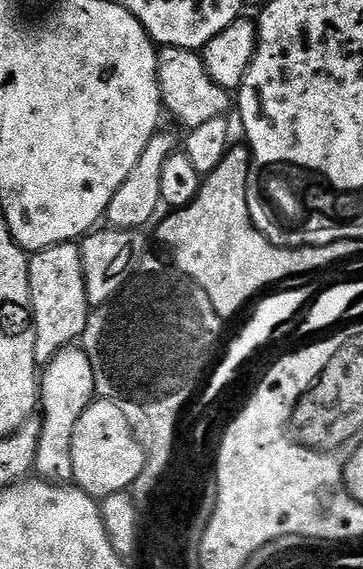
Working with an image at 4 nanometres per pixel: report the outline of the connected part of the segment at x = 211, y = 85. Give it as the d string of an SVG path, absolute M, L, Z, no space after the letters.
M160 47L156 61L163 110L167 114L169 111L184 129L203 125L206 121L223 119L229 114L227 111L231 107L233 110L233 96L212 80L204 64L203 54L181 47Z

